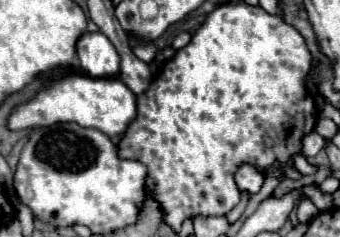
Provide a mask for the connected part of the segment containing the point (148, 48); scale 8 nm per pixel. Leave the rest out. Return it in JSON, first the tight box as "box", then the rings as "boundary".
{"box":[134,45,156,63],"boundary":[[[138,45],[136,49],[134,49],[134,53],[136,53],[136,57],[138,59],[142,59],[142,61],[146,61],[146,63],[150,63],[152,59],[154,59],[154,55],[156,55],[156,47],[154,45]]]}

